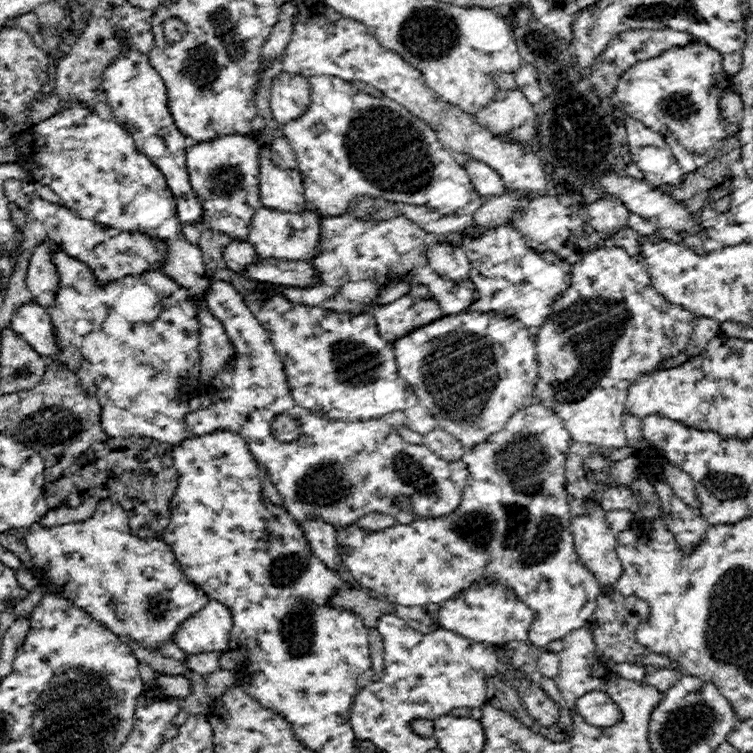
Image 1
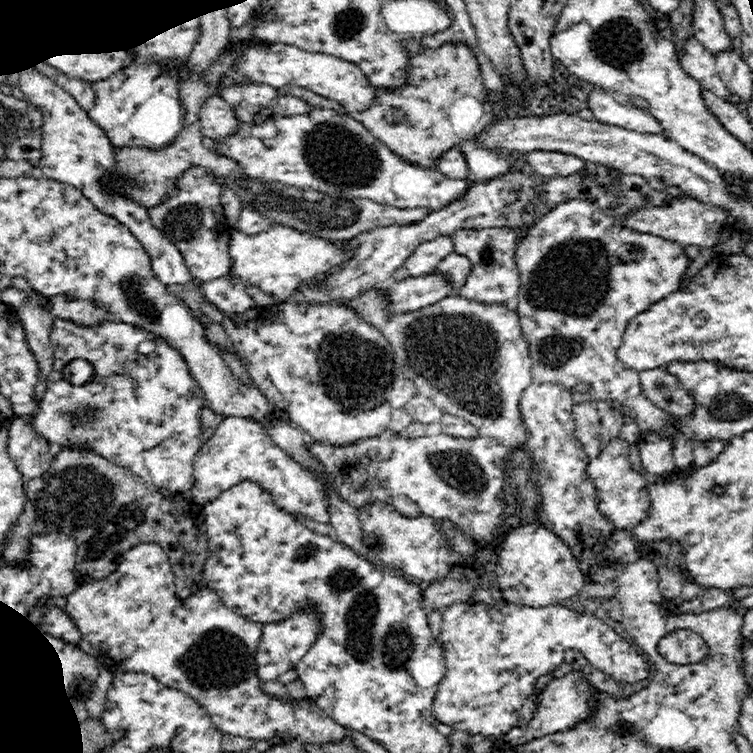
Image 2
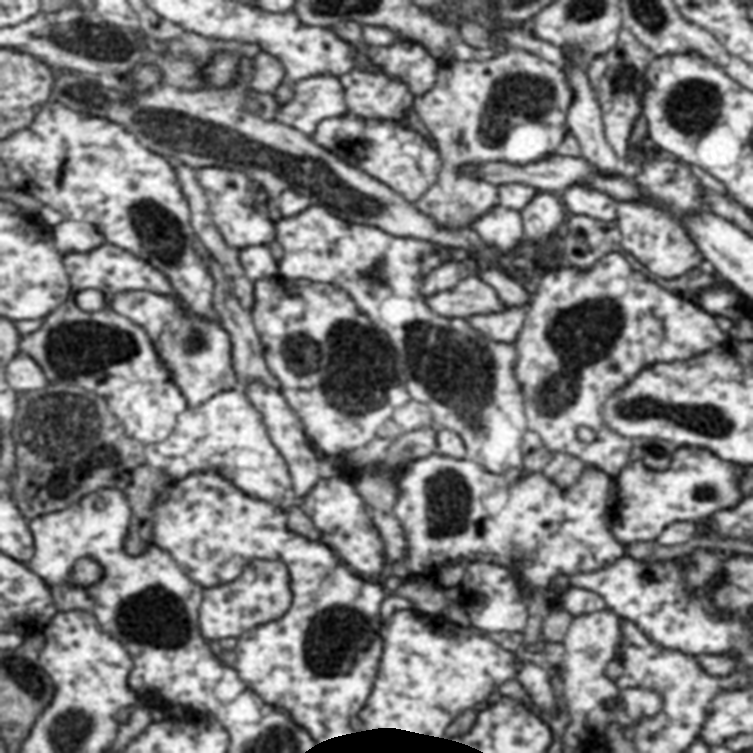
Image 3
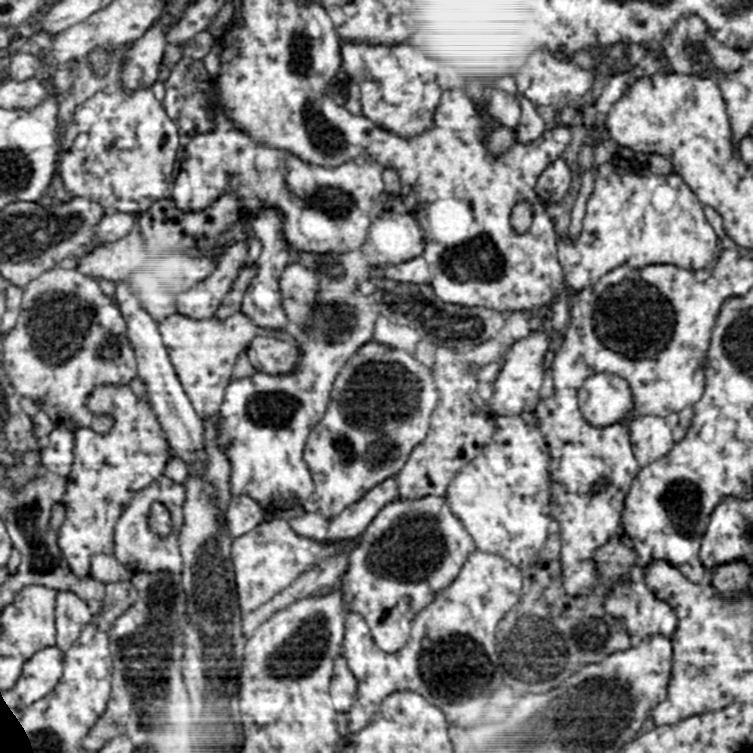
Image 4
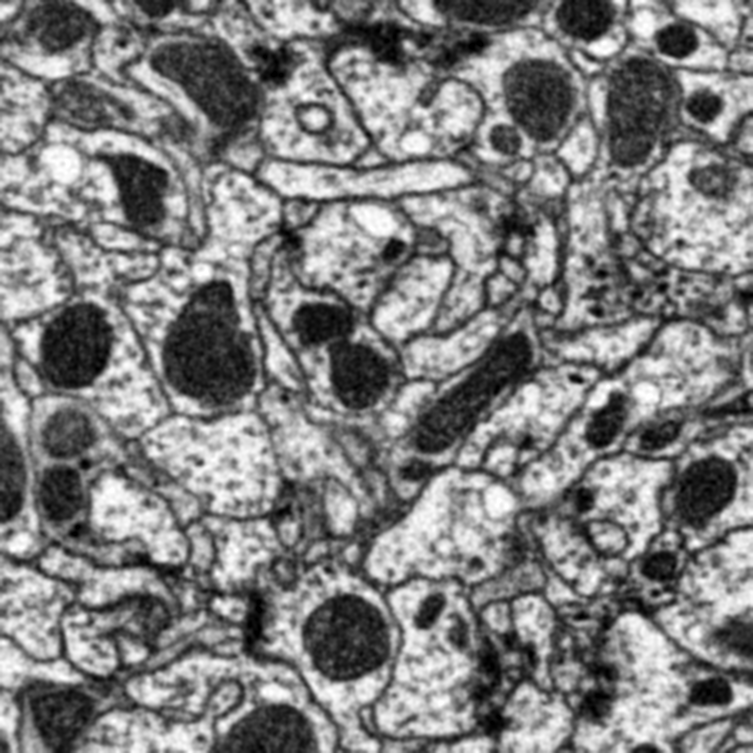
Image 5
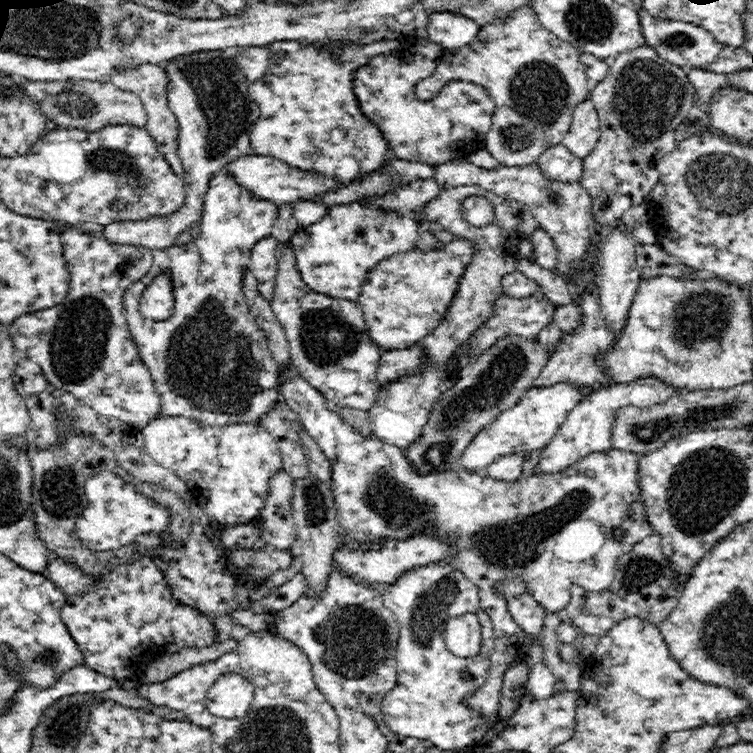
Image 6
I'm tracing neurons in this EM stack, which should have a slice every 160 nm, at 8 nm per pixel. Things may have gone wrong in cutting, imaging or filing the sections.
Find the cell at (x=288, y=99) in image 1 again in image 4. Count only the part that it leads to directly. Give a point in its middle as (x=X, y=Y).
(x=119, y=595)

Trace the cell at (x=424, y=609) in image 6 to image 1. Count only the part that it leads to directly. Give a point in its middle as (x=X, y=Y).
(x=428, y=674)

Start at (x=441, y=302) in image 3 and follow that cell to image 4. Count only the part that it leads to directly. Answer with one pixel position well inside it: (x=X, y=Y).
(x=261, y=303)

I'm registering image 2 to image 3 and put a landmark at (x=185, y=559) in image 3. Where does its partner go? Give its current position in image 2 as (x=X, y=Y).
(x=233, y=598)

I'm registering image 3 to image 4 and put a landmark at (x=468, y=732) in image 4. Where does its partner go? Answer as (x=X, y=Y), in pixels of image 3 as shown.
(x=12, y=338)

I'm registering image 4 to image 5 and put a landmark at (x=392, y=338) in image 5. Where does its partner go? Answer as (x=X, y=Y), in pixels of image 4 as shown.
(x=335, y=375)

